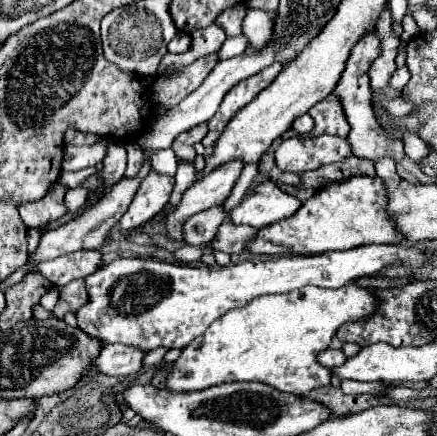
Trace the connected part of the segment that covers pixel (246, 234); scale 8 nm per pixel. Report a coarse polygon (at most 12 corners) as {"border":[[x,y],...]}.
{"border":[[248,225],[218,227],[212,251],[242,253],[256,229]]}

